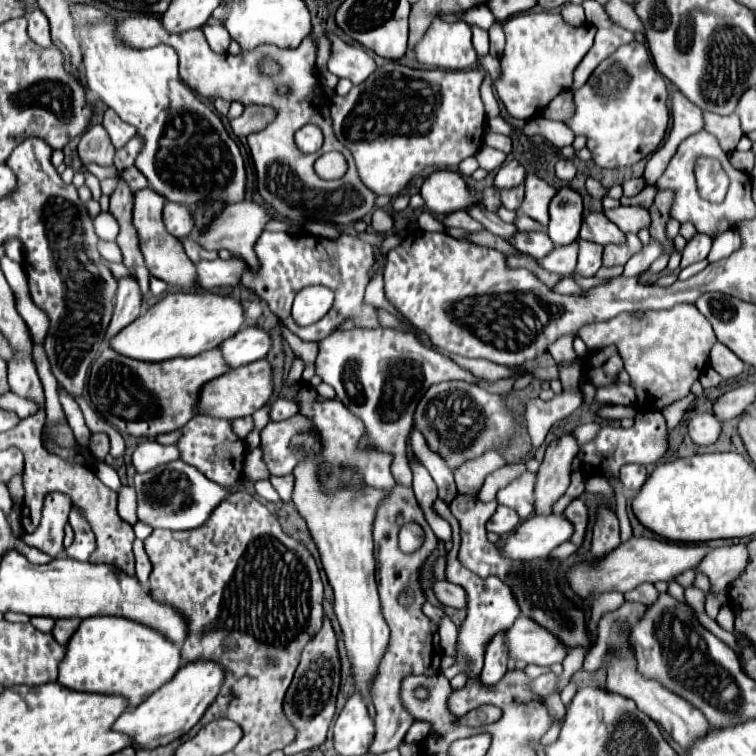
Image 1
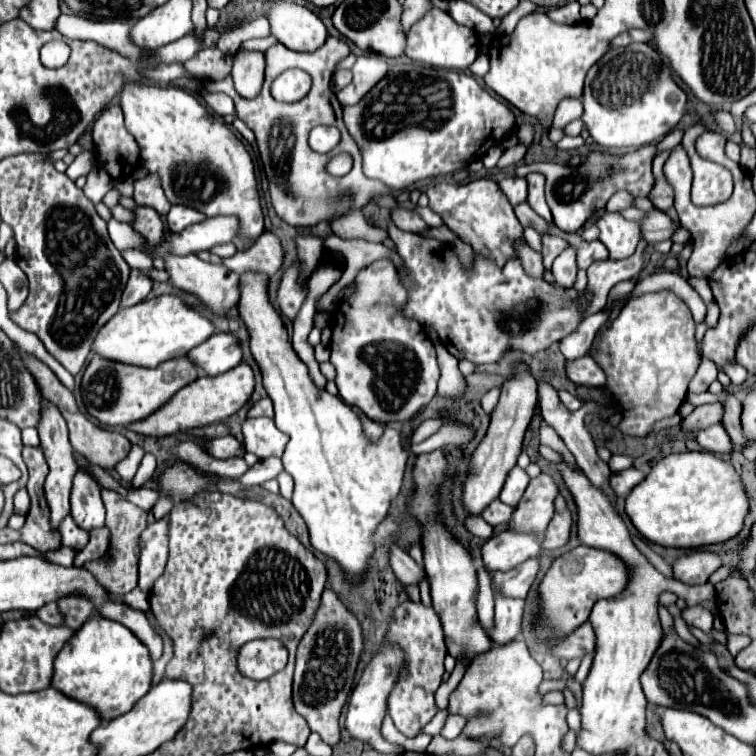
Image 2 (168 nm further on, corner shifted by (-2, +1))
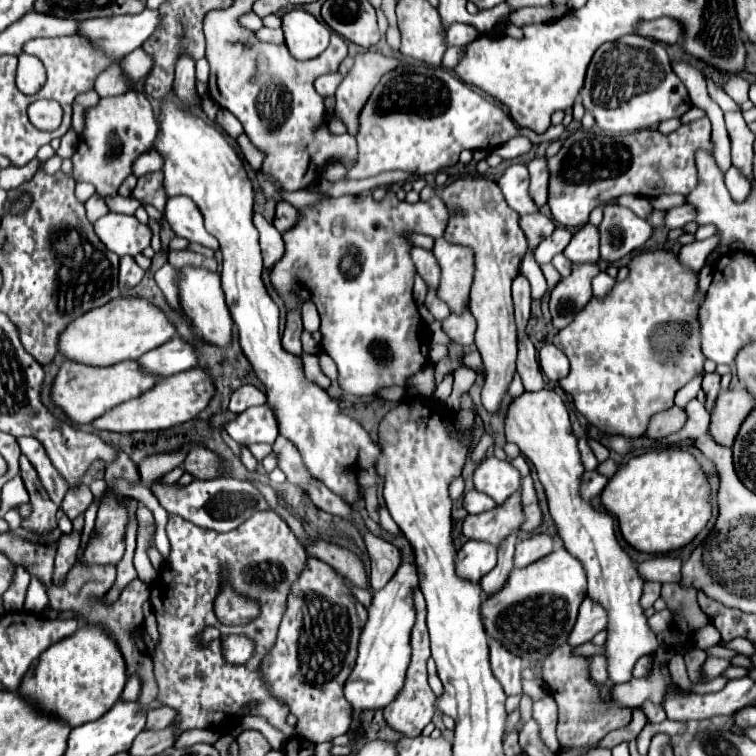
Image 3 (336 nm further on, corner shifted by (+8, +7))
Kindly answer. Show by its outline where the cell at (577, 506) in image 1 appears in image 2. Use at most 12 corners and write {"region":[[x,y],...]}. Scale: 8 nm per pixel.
{"region":[[558,495],[540,545],[564,547],[572,527],[570,511]]}

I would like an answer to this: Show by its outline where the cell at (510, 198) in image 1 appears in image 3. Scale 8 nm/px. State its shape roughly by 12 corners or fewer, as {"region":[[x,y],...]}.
{"region":[[542,213],[522,215],[520,227],[532,249],[554,231]]}

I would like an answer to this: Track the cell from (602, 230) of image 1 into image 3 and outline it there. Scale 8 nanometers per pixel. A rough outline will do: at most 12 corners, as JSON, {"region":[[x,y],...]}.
{"region":[[606,207],[600,259],[616,261],[652,227],[626,207]]}

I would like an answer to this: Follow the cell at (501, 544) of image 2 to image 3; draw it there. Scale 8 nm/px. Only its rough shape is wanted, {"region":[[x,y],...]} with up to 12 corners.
{"region":[[468,541],[458,551],[456,571],[478,583],[496,567],[498,547]]}

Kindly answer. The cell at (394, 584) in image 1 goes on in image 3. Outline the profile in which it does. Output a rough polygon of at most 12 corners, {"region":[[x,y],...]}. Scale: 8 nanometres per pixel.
{"region":[[414,587],[412,661],[386,723],[418,737],[432,721],[436,695],[426,681],[430,659],[426,605]]}

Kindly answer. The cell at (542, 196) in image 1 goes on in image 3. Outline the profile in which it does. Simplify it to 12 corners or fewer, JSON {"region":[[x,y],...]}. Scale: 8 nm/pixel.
{"region":[[532,159],[530,197],[538,207],[548,197],[546,161]]}

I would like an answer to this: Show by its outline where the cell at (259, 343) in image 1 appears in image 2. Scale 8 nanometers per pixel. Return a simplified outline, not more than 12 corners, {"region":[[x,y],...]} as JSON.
{"region":[[214,333],[186,355],[200,373],[242,361],[238,339]]}

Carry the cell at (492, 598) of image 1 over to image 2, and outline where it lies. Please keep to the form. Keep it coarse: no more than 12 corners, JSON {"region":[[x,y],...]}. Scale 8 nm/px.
{"region":[[532,557],[508,573],[492,577],[494,591],[524,599],[538,577],[540,561]]}

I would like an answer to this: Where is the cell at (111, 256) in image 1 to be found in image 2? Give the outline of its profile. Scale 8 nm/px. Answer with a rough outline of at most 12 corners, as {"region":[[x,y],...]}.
{"region":[[124,251],[134,269],[152,271],[152,259],[140,251]]}

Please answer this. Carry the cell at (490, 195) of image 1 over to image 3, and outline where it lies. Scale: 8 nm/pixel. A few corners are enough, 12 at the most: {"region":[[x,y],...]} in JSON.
{"region":[[496,181],[426,185],[474,251],[470,311],[498,413],[516,375],[512,279],[528,249]]}

